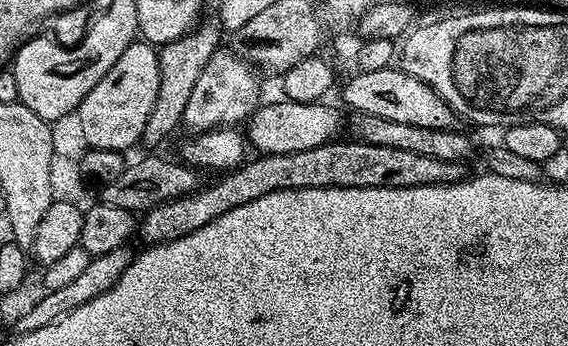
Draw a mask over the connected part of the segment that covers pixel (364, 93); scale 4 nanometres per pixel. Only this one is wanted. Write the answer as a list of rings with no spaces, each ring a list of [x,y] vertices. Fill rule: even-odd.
[[[391,65],[375,71],[358,71],[342,87],[342,99],[351,112],[384,117],[384,121],[400,121],[400,125],[420,125],[424,129],[453,130],[458,116],[424,81]]]

